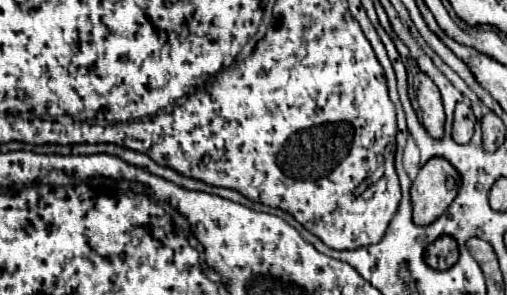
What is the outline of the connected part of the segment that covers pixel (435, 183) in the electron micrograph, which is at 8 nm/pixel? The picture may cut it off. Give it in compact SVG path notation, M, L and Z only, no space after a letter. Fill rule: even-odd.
M430 158L418 172L412 184L412 206L414 206L414 222L430 224L438 216L446 212L446 208L456 198L458 186L448 188L448 180L458 180L458 170L446 158Z

